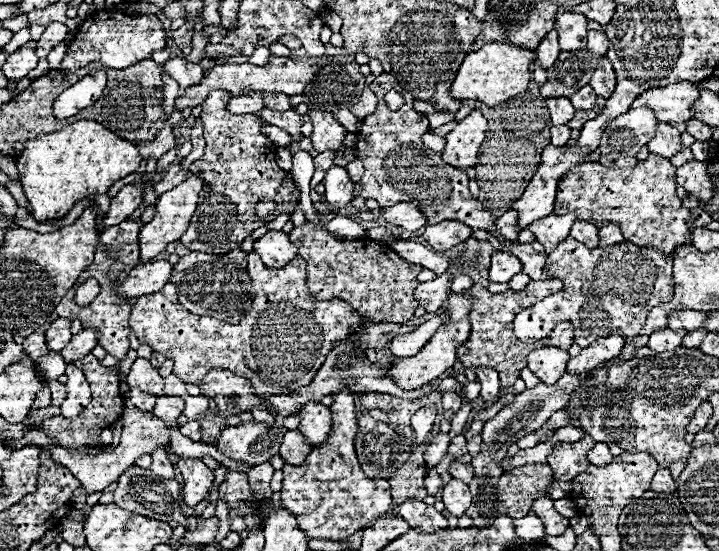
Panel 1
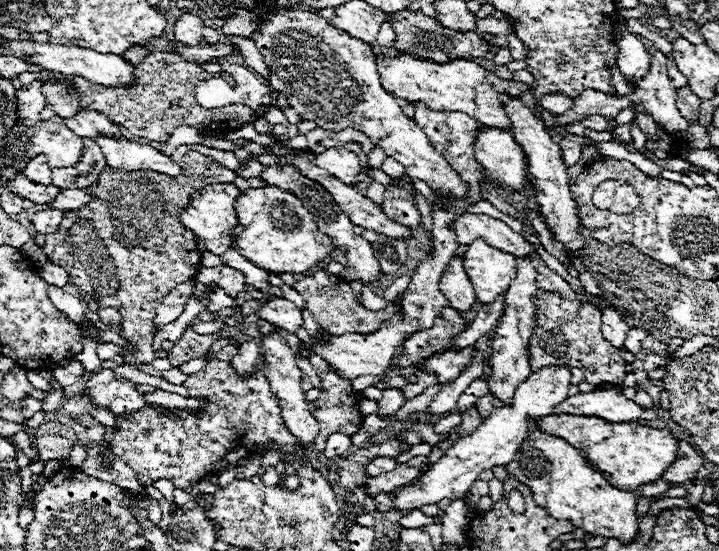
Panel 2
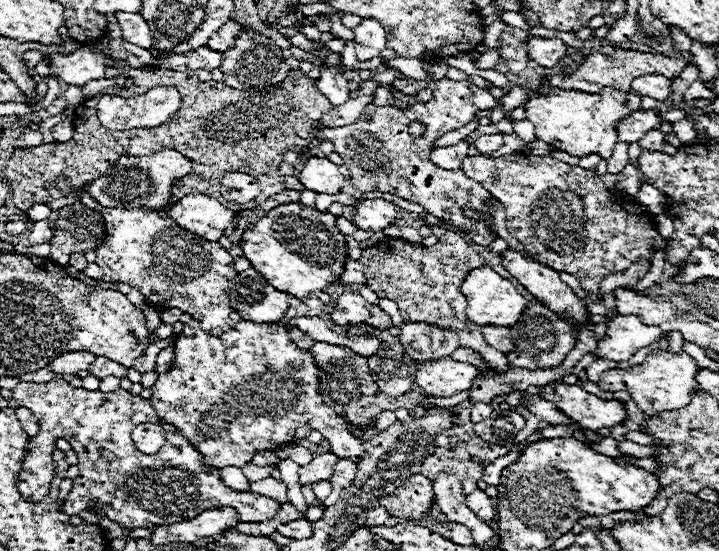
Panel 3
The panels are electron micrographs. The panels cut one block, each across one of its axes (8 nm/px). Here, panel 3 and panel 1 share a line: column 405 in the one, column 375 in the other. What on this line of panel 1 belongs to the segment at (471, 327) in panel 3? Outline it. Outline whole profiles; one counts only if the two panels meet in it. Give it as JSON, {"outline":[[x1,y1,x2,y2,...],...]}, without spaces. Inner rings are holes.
{"outline":[[316,224,296,226,290,232,290,240,298,246,298,256,302,256,308,264,306,286,316,300,344,300,364,314,364,318,374,318,376,322,404,324,414,318,414,310,418,308,414,290,420,284,416,276,422,266,406,262,384,242,370,238,334,238,324,226]]}

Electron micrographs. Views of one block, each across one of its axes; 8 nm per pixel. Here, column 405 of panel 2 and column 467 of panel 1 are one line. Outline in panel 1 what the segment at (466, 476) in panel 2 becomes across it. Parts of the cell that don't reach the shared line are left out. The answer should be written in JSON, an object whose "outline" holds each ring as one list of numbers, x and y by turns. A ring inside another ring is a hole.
{"outline":[[450,480,448,484,444,484,442,488,442,502,446,504,446,510,452,516,462,516,470,504,472,504,472,496,468,492,468,486,460,480]]}

